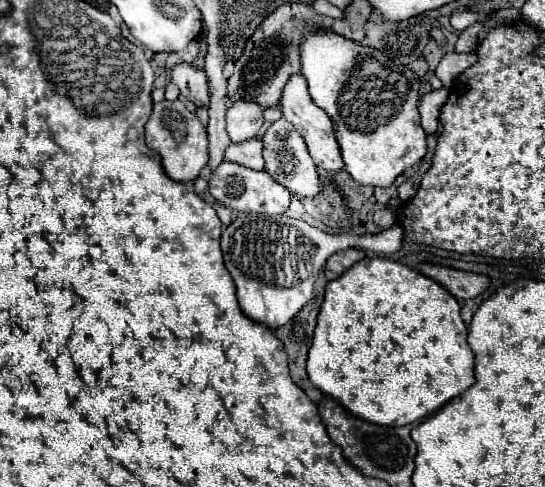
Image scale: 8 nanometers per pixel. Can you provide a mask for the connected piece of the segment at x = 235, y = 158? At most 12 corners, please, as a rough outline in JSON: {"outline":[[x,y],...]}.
{"outline":[[252,138],[226,148],[226,160],[264,170],[262,142]]}

